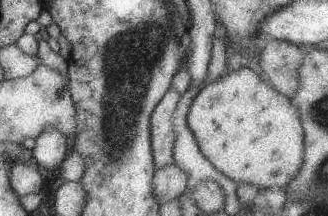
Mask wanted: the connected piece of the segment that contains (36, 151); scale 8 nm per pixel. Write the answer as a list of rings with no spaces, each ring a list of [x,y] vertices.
[[[44,126],[43,131],[34,139],[31,150],[32,159],[40,169],[53,172],[64,160],[69,150],[69,139],[54,127]]]

